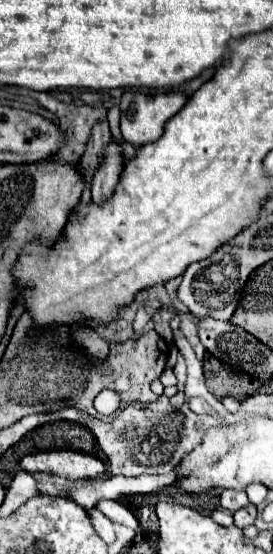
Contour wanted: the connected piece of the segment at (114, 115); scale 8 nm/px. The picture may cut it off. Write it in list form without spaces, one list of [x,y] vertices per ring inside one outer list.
[[[116,105],[108,109],[108,123],[110,123],[112,137],[116,137],[116,139],[122,139],[122,135],[120,135],[120,109],[118,109]]]

